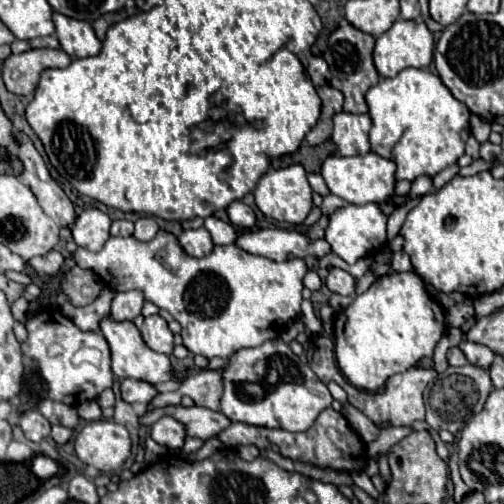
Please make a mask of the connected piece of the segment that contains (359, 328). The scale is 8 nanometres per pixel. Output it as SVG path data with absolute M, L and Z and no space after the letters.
M383 274L369 286L365 294L357 296L353 304L337 314L337 364L353 386L371 392L381 390L389 376L413 368L425 356L433 356L433 350L447 328L443 318L443 308L425 290L417 274Z

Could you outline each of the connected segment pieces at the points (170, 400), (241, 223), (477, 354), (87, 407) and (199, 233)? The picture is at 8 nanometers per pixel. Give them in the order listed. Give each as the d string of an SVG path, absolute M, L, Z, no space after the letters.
M161 392L147 404L147 412L155 410L155 408L165 408L165 406L171 406L171 404L179 404L179 400L181 400L179 392Z
M239 200L227 208L227 214L229 214L231 224L237 228L251 228L255 224L255 212Z
M463 340L459 344L459 348L465 352L467 360L475 366L481 366L481 368L489 368L493 358L495 358L495 352L483 344L475 344L475 342L469 342L469 340Z
M89 400L89 402L79 404L77 412L79 412L79 416L81 416L83 420L87 420L87 422L101 418L101 408L99 408L99 404L97 404L95 400Z
M205 228L185 230L185 232L179 236L179 242L181 242L181 246L185 248L185 252L187 252L189 256L195 256L195 258L207 256L207 254L213 250L211 234L209 234Z

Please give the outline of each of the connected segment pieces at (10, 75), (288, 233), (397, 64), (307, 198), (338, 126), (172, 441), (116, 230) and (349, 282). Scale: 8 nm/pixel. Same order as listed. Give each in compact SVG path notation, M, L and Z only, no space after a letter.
M61 48L27 50L23 54L11 54L1 68L1 76L9 92L29 96L35 92L39 84L39 74L45 68L65 68L69 66L69 62L69 54L65 54Z
M263 228L259 232L249 232L237 238L237 246L241 246L249 254L265 256L275 262L285 262L293 258L323 258L331 252L327 240L311 240L307 234L297 230L271 230Z
M417 18L417 20L397 20L383 36L377 38L375 52L373 52L375 68L385 78L393 78L403 68L409 68L409 66L427 68L433 62L433 48L435 48L435 40L433 40L429 28L425 26L425 22L421 18Z
M293 164L289 168L281 168L281 170L269 170L267 174L263 174L263 178L259 180L257 188L255 188L255 202L257 208L267 216L267 218L275 218L279 222L289 222L289 224L301 224L307 214L313 208L313 190L307 182L307 172L301 164Z
M339 112L333 118L333 142L337 144L341 156L357 156L367 154L371 150L369 130L371 118L369 114L349 114Z
M161 416L151 426L151 438L157 444L165 446L167 450L179 450L179 448L183 448L185 436L187 436L185 424L179 422L177 418L173 418L173 416Z
M115 220L111 224L111 236L131 236L133 234L133 222L129 220Z
M331 268L325 284L327 284L327 288L329 288L331 292L343 294L343 296L355 294L355 278L353 278L349 272L341 270L341 268Z

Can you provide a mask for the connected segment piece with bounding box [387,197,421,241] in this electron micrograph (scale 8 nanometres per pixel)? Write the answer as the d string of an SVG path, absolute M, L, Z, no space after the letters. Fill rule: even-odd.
M416 197L408 201L405 205L396 207L388 216L387 220L387 239L391 241L400 231L407 213L413 209L420 201L421 197Z

